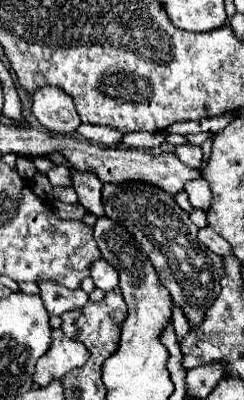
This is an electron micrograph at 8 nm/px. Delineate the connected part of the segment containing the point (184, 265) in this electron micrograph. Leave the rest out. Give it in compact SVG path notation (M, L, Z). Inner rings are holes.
M105 183L103 207L107 217L119 221L141 243L141 249L149 255L175 305L185 313L189 325L197 327L203 321L205 311L219 297L223 267L221 257L197 239L199 229L191 223L189 213L175 203L173 195L159 191L159 187L151 187L151 183Z

